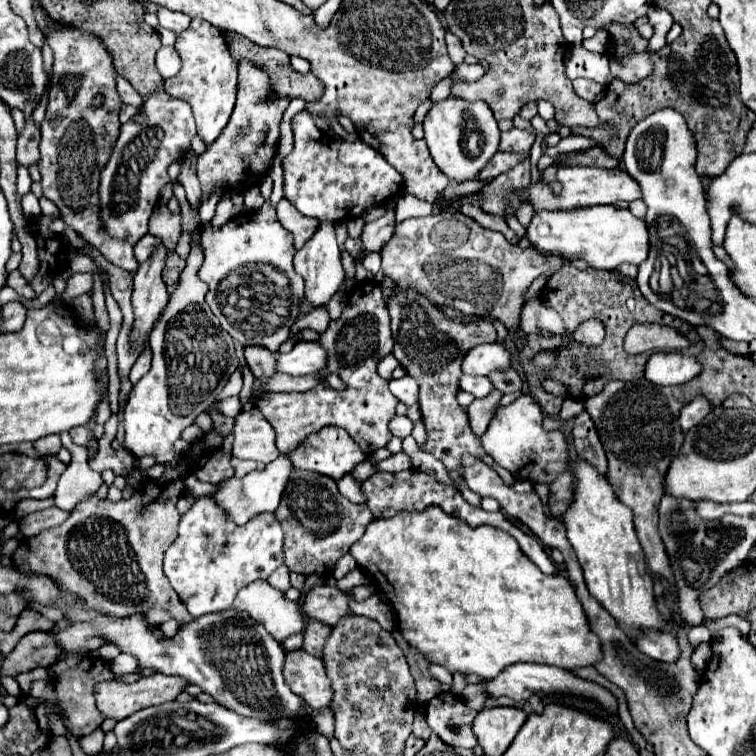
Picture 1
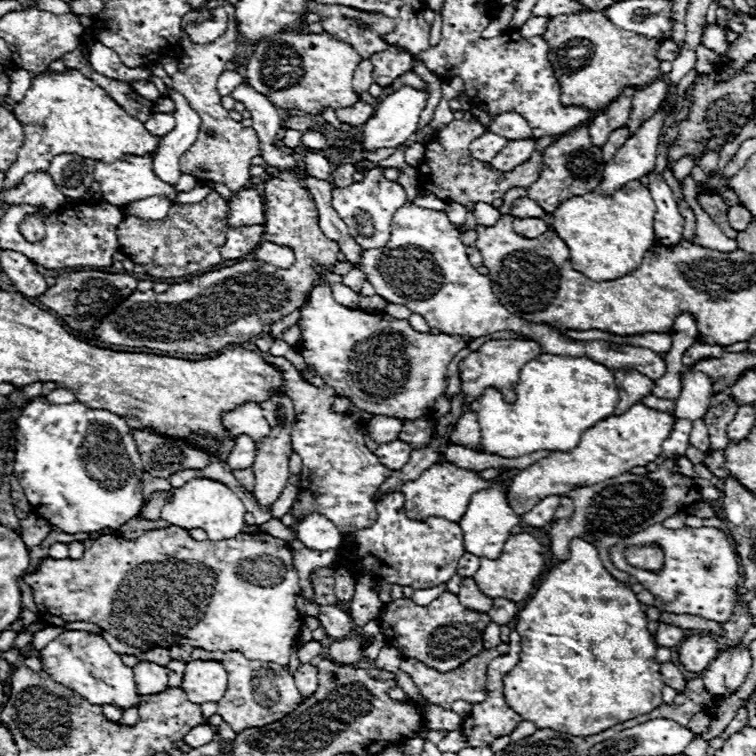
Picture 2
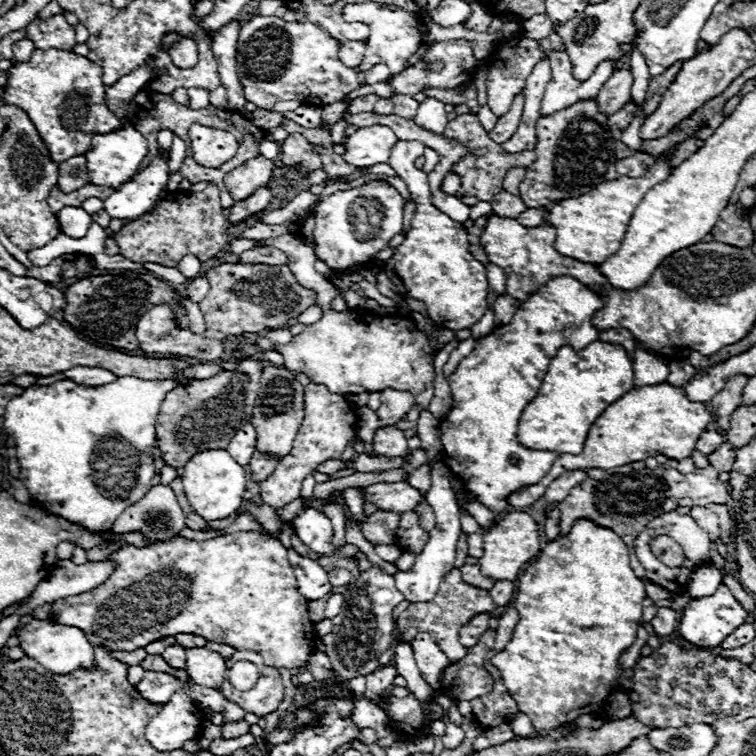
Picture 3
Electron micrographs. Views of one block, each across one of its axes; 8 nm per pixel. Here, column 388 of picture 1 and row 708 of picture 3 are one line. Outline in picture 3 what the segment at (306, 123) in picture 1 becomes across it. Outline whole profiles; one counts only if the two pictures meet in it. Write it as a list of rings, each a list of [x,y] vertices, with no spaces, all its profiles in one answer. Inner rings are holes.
[[[176,692],[146,726],[146,740],[158,752],[180,750],[186,740],[200,736],[202,732],[202,710],[184,694]]]

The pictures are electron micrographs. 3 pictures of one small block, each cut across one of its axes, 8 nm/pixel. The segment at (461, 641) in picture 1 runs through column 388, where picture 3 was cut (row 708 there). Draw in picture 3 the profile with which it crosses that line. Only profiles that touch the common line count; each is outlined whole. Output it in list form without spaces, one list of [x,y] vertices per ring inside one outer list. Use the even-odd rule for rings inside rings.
[[[576,520],[568,536],[546,544],[540,556],[524,568],[516,588],[514,608],[518,610],[520,620],[514,628],[514,638],[490,662],[500,672],[506,672],[500,676],[508,692],[512,692],[518,710],[530,716],[540,736],[546,736],[550,728],[572,722],[572,716],[582,716],[586,706],[594,708],[596,716],[618,686],[618,678],[624,672],[618,666],[618,658],[636,640],[638,620],[642,618],[642,600],[646,598],[644,582],[636,578],[630,568],[628,548],[620,536],[608,528],[590,524],[590,520]]]

